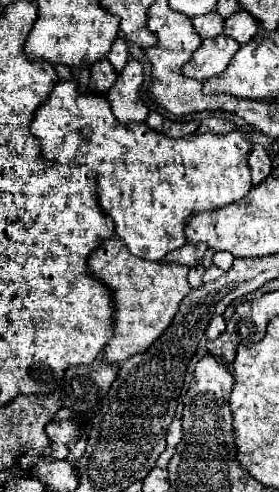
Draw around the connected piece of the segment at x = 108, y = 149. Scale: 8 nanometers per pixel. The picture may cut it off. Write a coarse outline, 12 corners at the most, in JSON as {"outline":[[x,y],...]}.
{"outline":[[60,81],[30,133],[96,171],[130,253],[250,191],[238,131],[170,139]]}

